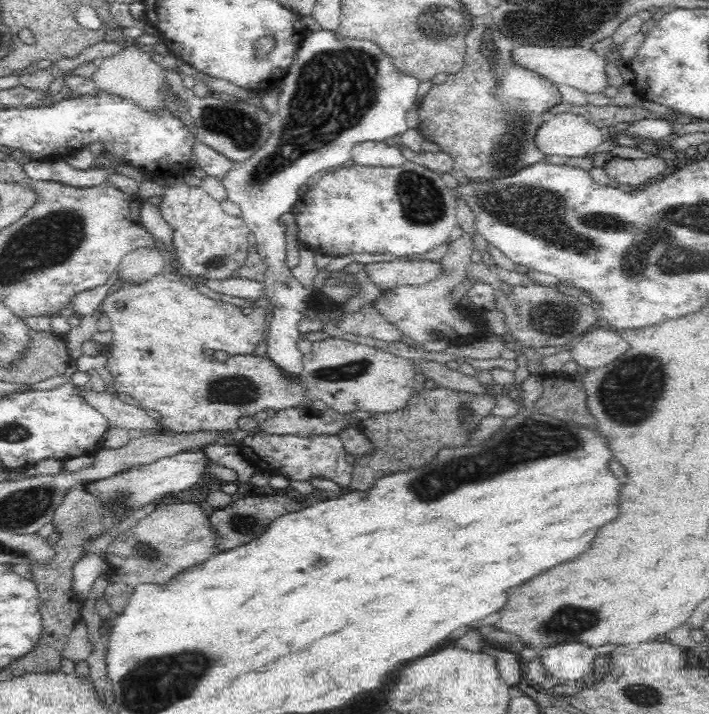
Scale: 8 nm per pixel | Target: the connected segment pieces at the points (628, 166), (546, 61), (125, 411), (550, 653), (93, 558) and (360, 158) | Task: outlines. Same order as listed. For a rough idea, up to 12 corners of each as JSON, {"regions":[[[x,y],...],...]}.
{"regions":[[[660,157],[614,158],[603,169],[610,181],[638,188],[662,176]],[[520,46],[515,62],[594,94],[608,85],[604,56],[583,47]],[[89,388],[86,399],[110,428],[162,430],[144,410],[108,390]],[[578,642],[538,651],[544,674],[563,684],[588,680],[593,648]],[[96,554],[74,563],[72,593],[85,601],[110,567]],[[384,142],[356,144],[351,160],[362,166],[397,167],[400,148]]]}

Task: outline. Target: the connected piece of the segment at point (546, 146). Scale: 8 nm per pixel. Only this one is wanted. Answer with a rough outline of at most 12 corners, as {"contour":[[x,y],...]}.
{"contour":[[570,112],[544,121],[546,156],[584,157],[603,142],[598,123]]}

